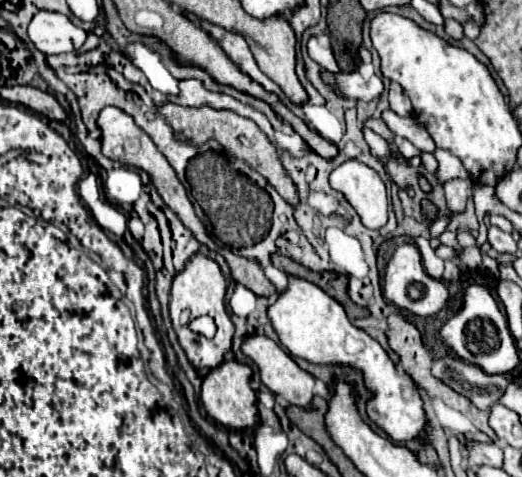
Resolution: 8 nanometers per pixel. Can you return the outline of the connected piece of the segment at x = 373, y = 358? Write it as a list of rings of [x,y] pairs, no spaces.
[[[287,275],[287,285],[277,291],[275,303],[267,307],[267,317],[277,331],[279,341],[289,349],[291,355],[303,357],[311,363],[337,363],[359,369],[365,377],[365,385],[375,395],[367,403],[367,415],[393,441],[405,443],[417,435],[423,435],[425,413],[413,379],[407,373],[395,369],[393,361],[375,339],[351,325],[343,307],[323,289],[307,279]]]

